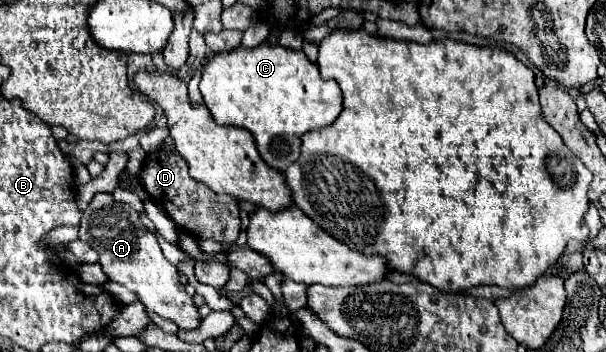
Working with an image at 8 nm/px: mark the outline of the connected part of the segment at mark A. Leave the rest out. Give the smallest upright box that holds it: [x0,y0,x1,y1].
[80,192,200,330]

